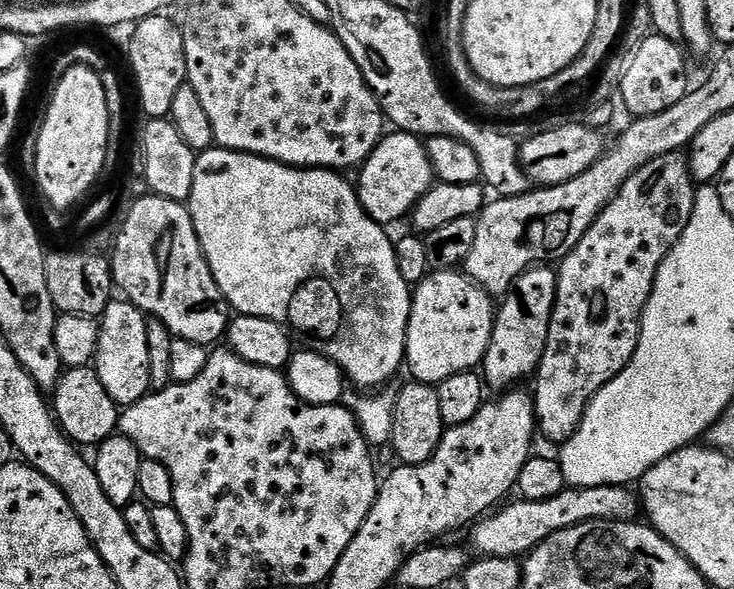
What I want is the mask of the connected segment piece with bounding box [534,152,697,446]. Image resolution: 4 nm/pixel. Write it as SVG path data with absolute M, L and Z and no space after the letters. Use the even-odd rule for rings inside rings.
M680 152L656 156L646 162L616 191L608 205L596 215L586 234L563 257L556 274L556 301L550 318L550 334L542 362L534 373L536 427L539 435L563 446L576 433L588 403L606 381L628 365L640 337L640 318L652 293L660 263L678 242L694 210L697 185L688 171L688 157Z

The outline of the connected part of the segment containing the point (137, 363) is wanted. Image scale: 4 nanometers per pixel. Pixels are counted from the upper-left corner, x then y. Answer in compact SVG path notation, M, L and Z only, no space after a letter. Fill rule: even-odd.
M110 306L99 317L100 337L94 367L102 386L106 386L106 394L110 394L110 398L118 406L138 402L152 388L150 346L146 342L148 320L143 311L132 311L136 312L115 312L115 307Z

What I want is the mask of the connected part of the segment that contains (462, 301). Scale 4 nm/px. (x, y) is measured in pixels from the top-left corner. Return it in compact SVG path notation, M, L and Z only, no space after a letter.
M436 270L415 285L412 294L412 313L404 343L406 368L412 371L413 381L438 385L459 372L473 371L483 361L490 344L494 300L471 276L460 270Z

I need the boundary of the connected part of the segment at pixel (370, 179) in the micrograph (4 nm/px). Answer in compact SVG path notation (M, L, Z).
M399 130L389 131L381 138L376 149L359 165L359 172L358 195L364 213L371 220L377 220L385 226L391 226L403 216L405 219L434 183L432 163L428 158L425 141Z

